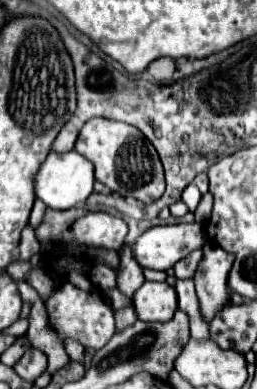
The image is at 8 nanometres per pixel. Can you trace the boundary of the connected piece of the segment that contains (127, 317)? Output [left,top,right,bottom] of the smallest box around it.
[115,306,137,330]

